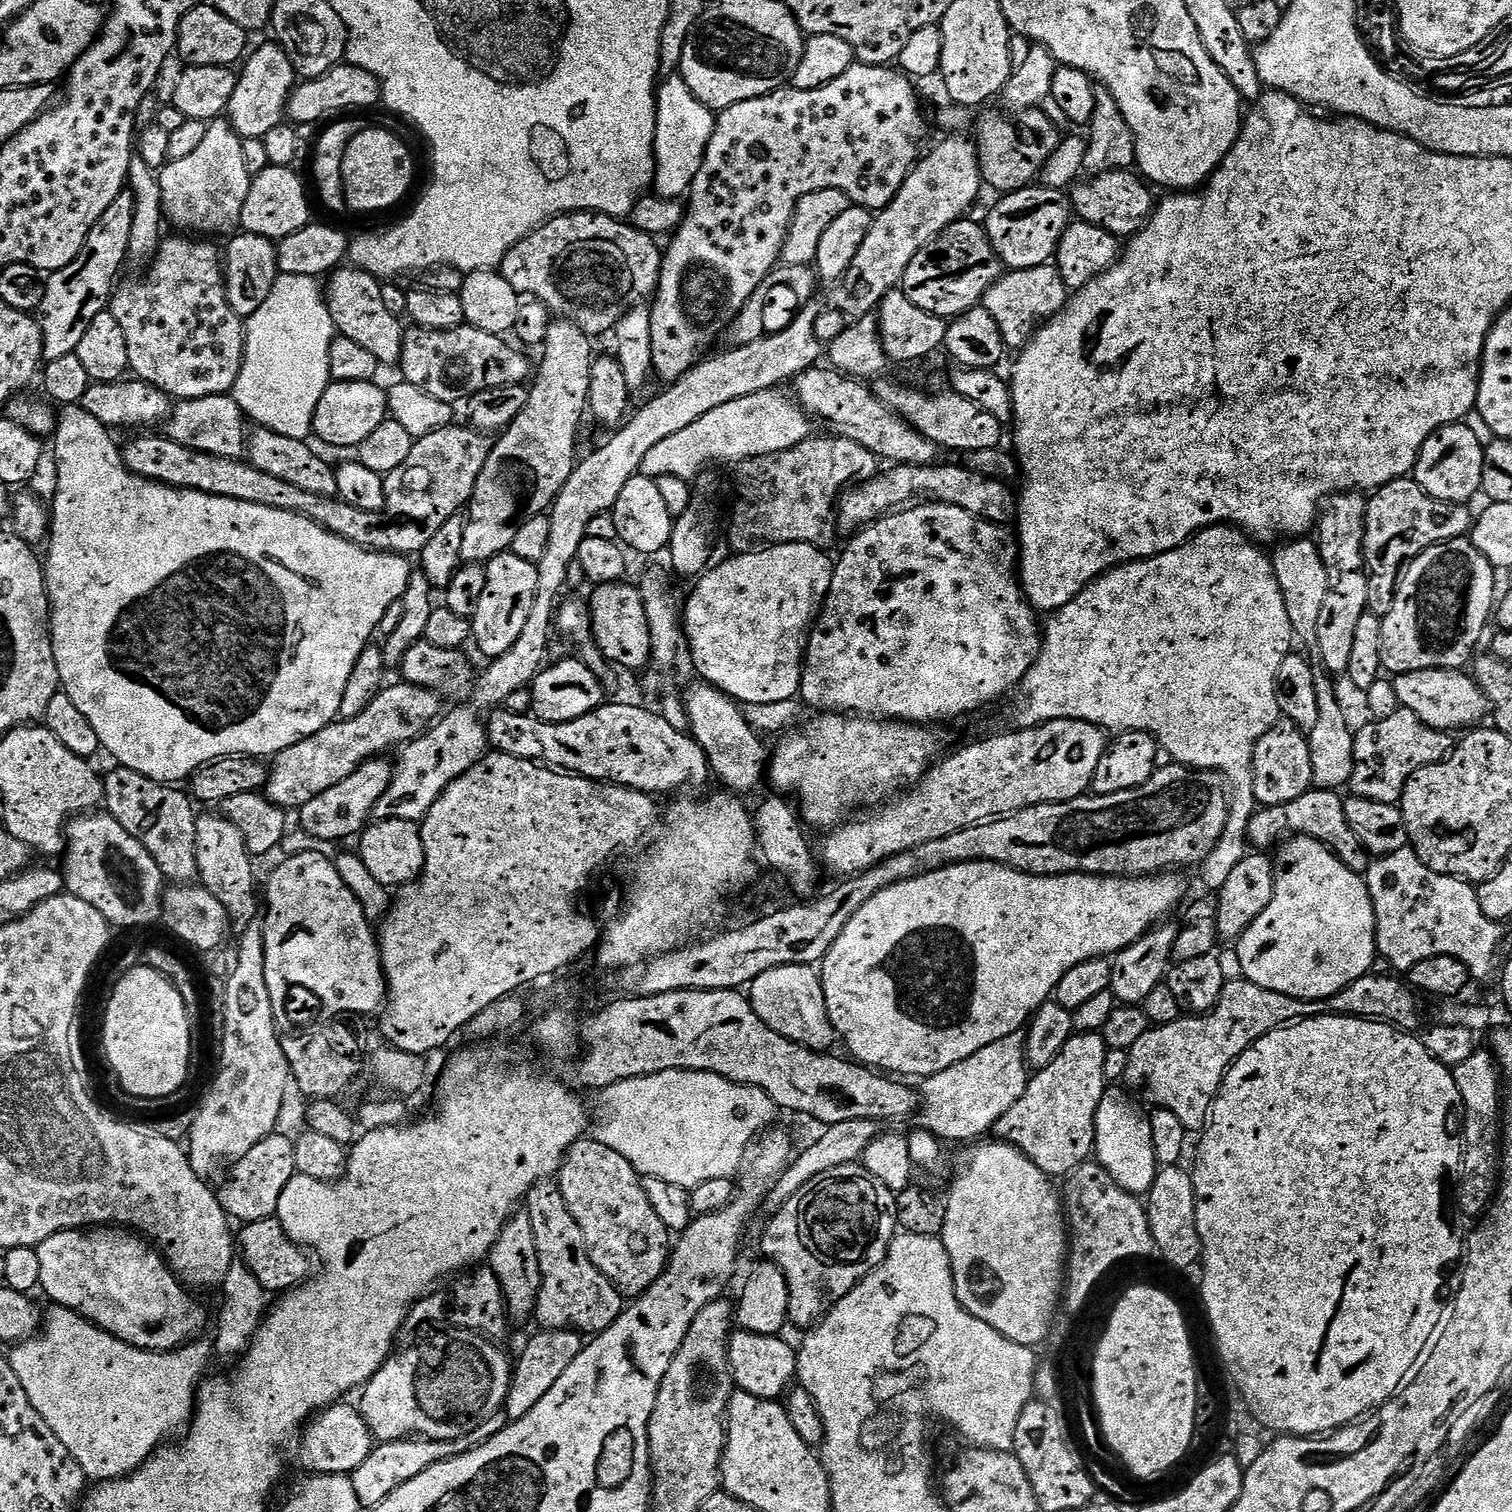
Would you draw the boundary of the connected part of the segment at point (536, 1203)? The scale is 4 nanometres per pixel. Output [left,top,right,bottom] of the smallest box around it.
[526,1183,626,1334]

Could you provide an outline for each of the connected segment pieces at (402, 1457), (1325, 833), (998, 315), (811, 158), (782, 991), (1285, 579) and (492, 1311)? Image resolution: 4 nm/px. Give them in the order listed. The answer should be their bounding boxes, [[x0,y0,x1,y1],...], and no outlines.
[[351,1412,509,1510],[1249,787,1370,874],[982,262,1070,350],[650,62,928,382],[750,965,838,1052],[1271,538,1328,642],[399,1267,510,1345]]

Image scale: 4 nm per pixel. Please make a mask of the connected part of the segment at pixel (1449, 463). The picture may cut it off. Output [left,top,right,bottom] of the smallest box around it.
[1414,422,1484,504]

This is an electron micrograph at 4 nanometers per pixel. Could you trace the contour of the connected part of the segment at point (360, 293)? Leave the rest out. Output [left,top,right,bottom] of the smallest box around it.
[324,266,406,366]

